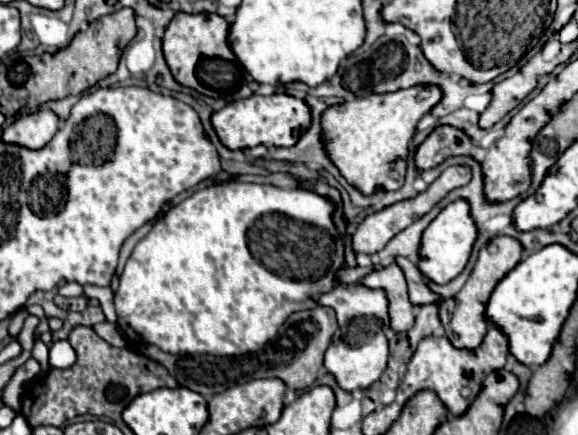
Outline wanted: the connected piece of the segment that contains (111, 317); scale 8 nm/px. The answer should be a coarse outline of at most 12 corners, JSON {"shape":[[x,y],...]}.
{"shape":[[95,285],[83,287],[88,298],[100,302],[106,321],[116,323],[114,291]]}

